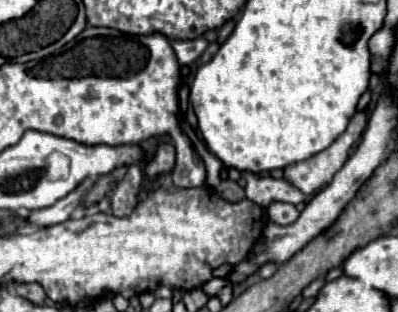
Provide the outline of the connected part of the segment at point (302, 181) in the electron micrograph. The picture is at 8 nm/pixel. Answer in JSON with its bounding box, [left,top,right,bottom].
[285,112,367,194]

